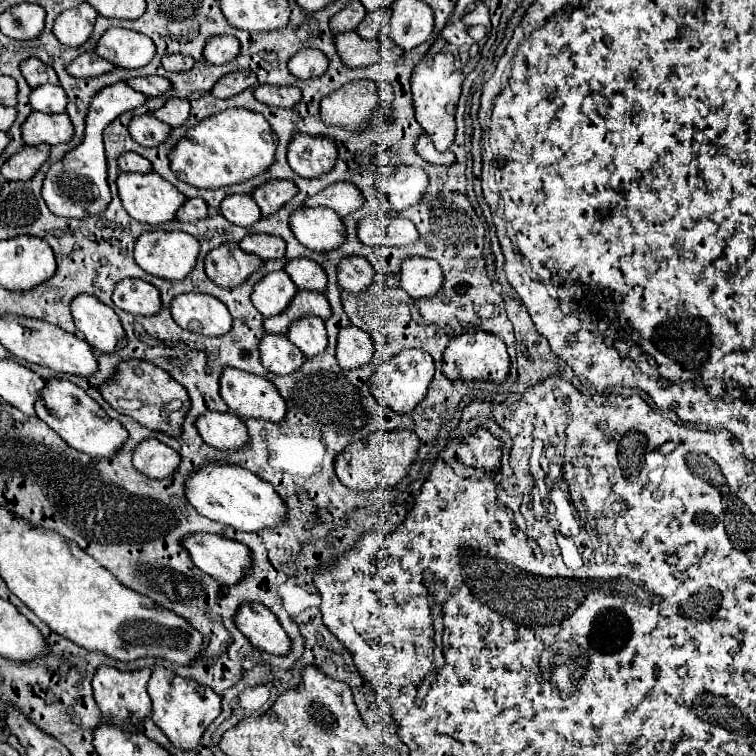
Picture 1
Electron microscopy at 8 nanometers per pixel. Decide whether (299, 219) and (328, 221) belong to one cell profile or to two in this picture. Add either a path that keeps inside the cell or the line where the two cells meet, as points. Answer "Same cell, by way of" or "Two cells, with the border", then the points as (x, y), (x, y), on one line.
Same cell, by way of (314, 228)

